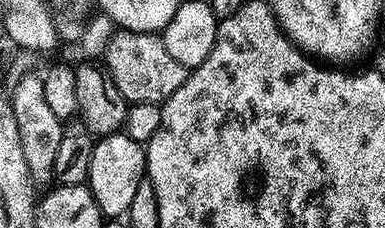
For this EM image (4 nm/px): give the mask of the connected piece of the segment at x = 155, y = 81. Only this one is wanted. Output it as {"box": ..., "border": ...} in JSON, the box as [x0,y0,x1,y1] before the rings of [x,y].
{"box":[104,31,188,105],"border":[[[121,31],[110,40],[104,50],[105,71],[112,78],[116,90],[126,99],[127,105],[163,105],[184,86],[188,69],[180,66],[168,49],[164,47],[161,35],[152,32]]]}

